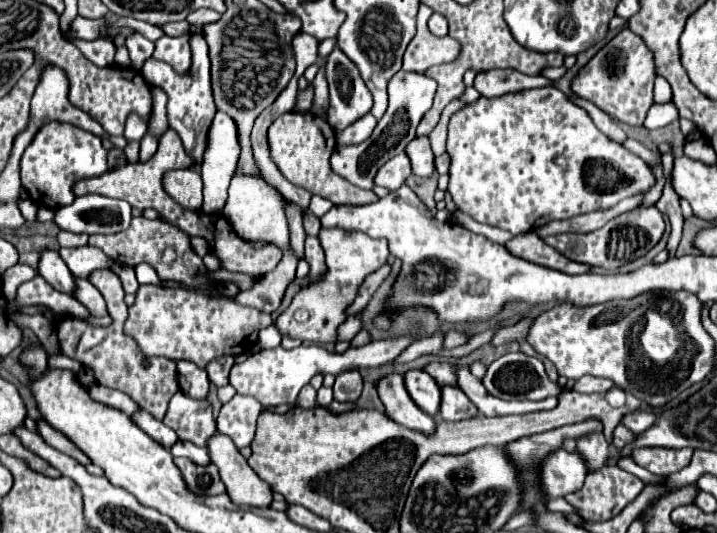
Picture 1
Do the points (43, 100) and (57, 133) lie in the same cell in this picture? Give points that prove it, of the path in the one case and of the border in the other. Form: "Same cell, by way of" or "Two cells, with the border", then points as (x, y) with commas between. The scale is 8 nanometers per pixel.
Two cells, with the border (17, 170), (25, 148), (31, 144), (37, 132), (49, 122), (68, 122), (95, 134)

